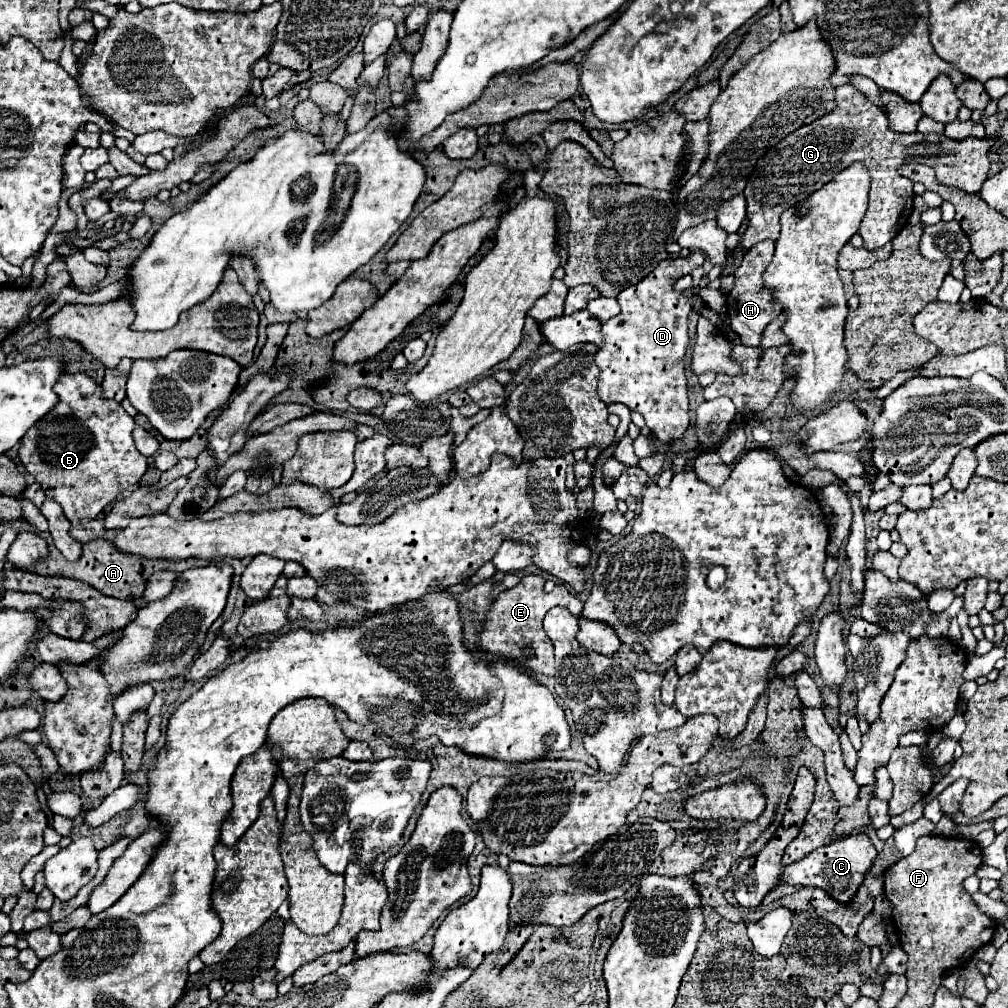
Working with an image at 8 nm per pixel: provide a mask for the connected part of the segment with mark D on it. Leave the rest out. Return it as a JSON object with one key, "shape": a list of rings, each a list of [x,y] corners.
{"shape":[[[703,253],[661,261],[643,281],[617,295],[621,313],[601,323],[603,345],[595,355],[595,363],[601,369],[599,397],[605,403],[625,403],[629,409],[639,411],[661,443],[679,439],[691,421],[683,363],[689,345],[687,315],[691,303],[683,293],[673,291],[671,285],[701,263]]]}

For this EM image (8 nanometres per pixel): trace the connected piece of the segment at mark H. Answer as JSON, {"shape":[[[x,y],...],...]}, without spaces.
{"shape":[[[759,241],[759,243],[753,245],[749,251],[745,251],[745,257],[743,257],[741,265],[735,269],[735,287],[733,287],[731,293],[727,295],[731,329],[741,337],[741,343],[743,343],[743,345],[749,345],[749,347],[759,347],[763,329],[765,329],[765,327],[779,315],[779,311],[781,311],[781,307],[771,301],[769,291],[761,285],[761,275],[763,275],[763,271],[767,269],[767,265],[771,263],[773,251],[775,251],[775,243],[773,243],[773,241]]]}

